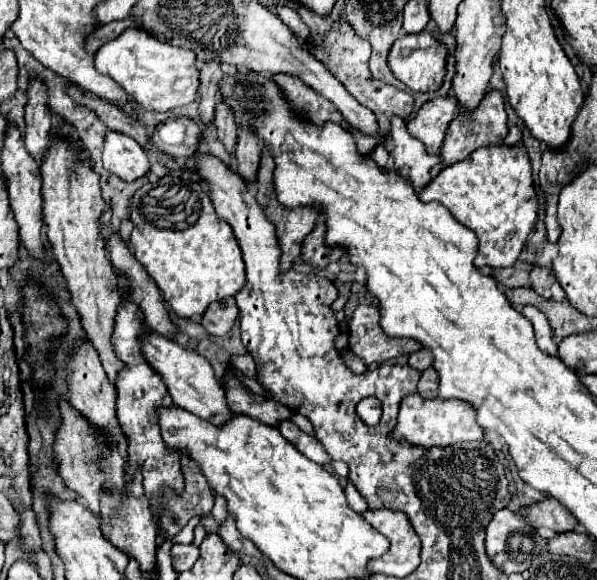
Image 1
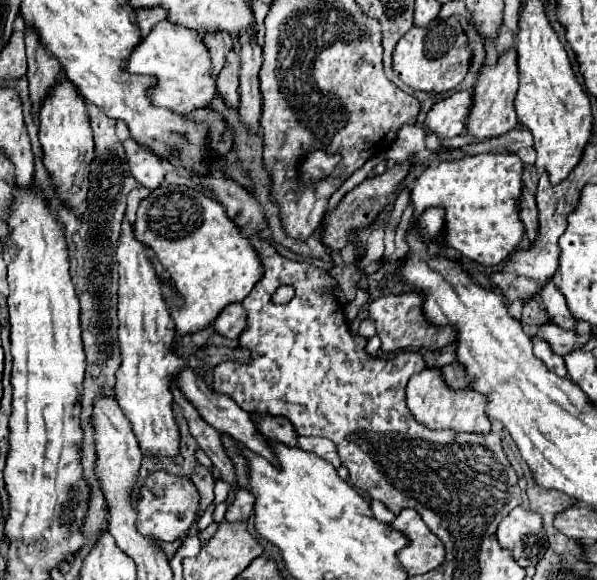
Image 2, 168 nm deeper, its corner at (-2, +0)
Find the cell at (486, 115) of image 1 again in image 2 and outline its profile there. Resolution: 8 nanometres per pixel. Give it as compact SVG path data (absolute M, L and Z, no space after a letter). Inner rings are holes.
M514 50L506 52L498 58L494 66L484 66L478 74L478 80L472 90L472 108L466 116L466 134L474 136L478 142L494 136L502 136L518 126L516 110L514 110L514 96L518 90L518 68L516 68L516 54Z

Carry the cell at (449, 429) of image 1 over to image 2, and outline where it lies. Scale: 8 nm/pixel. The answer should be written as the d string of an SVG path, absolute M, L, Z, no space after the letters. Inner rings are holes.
M426 368L412 376L406 388L406 402L414 420L430 430L454 430L454 432L490 432L490 420L484 414L486 396L474 390L446 390L446 384L438 378L438 368Z

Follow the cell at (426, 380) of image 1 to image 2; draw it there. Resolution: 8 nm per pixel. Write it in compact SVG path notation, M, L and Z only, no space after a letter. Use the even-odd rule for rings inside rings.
M446 364L440 368L440 372L442 372L442 378L448 384L448 388L458 390L458 388L466 386L466 376L458 364Z

